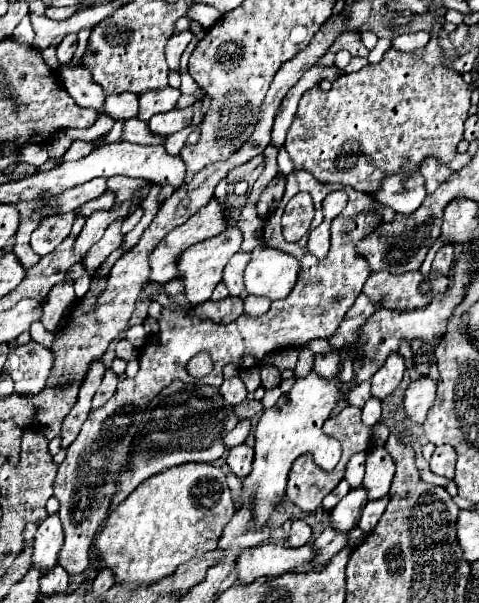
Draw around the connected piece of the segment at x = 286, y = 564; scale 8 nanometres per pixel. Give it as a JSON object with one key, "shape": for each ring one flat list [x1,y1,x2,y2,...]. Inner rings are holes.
{"shape":[[261,544,243,550,237,560,239,578,243,584,251,584,251,580,259,576,281,576,285,572,295,570,315,558,317,550,313,544,305,544,299,548,283,548,279,544]]}

